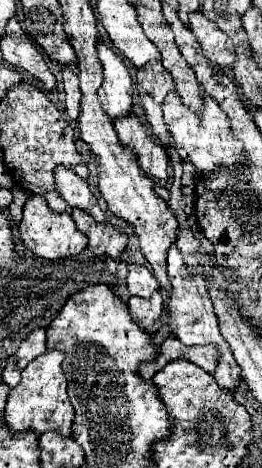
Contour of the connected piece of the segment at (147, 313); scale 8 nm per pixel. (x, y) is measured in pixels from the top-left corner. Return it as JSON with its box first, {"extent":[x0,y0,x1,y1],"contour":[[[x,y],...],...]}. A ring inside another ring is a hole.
{"extent":[128,291,164,329],"contour":[[[156,291],[150,299],[130,297],[128,309],[130,309],[134,323],[138,323],[142,329],[150,329],[162,317],[162,307],[164,307],[162,303],[164,303],[162,295],[160,295],[160,291]]]}

